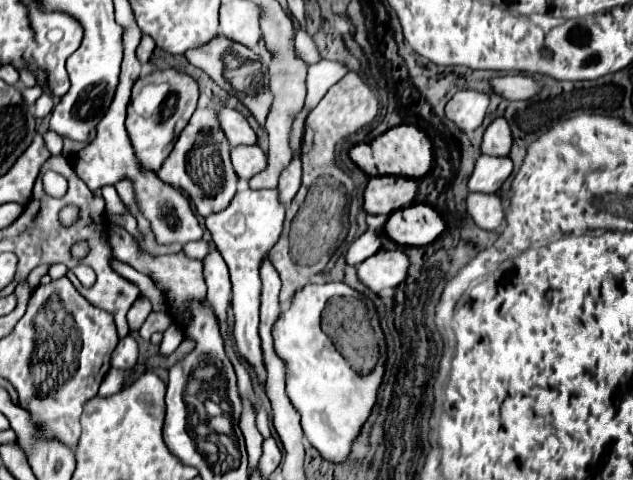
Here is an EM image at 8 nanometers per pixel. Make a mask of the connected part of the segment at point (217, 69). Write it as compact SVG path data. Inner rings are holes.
M221 37L219 39L213 39L209 41L205 47L199 47L199 49L191 49L185 53L185 57L189 59L191 65L199 67L201 71L205 71L219 87L223 87L225 91L231 91L231 85L229 81L223 77L223 55L227 53L231 45L225 43Z

